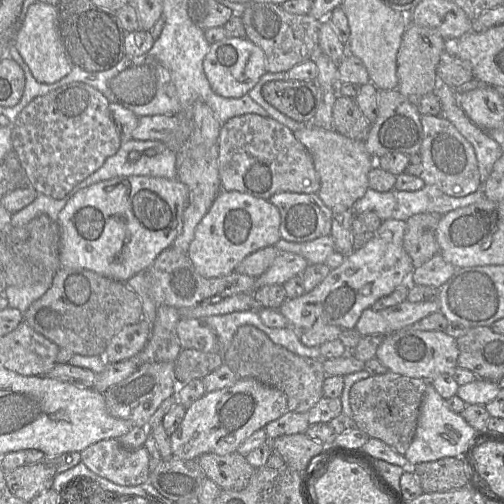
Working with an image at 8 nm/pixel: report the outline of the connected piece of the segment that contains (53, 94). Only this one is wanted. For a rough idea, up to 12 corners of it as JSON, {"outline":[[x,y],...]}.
{"outline":[[73,82],[19,114],[12,151],[64,198],[121,145],[109,101]]}

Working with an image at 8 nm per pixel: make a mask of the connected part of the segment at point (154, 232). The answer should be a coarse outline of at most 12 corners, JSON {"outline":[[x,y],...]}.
{"outline":[[115,177],[61,210],[61,267],[127,282],[183,229],[177,178]]}

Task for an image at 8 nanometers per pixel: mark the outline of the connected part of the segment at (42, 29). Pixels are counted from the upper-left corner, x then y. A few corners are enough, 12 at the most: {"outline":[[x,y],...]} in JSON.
{"outline":[[30,5],[13,44],[39,83],[73,65],[56,6]]}

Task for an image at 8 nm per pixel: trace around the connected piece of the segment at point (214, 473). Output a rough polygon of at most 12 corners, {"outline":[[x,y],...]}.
{"outline":[[245,456],[196,460],[221,490],[243,490],[256,470]]}

